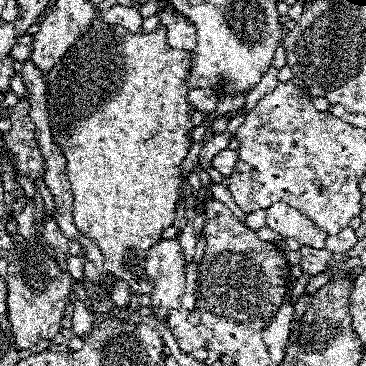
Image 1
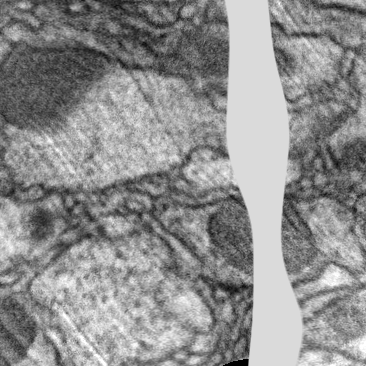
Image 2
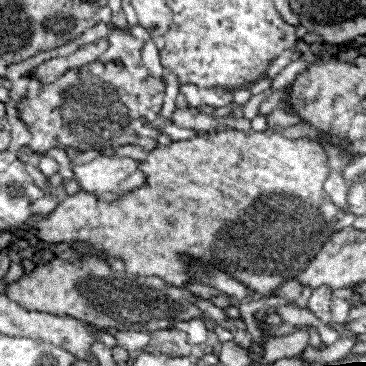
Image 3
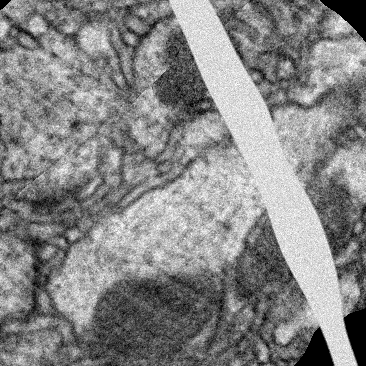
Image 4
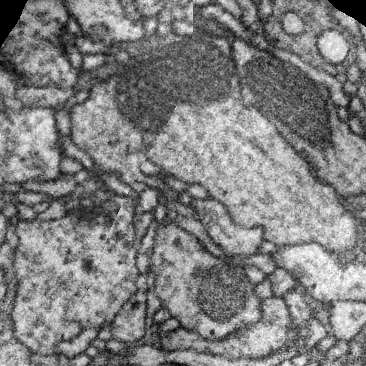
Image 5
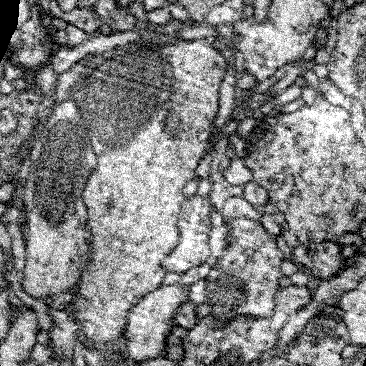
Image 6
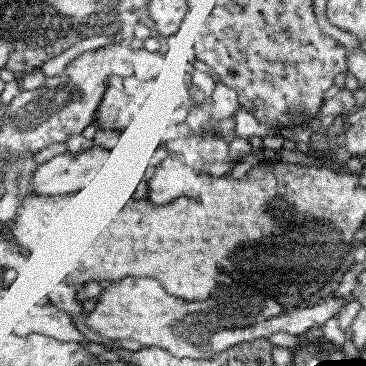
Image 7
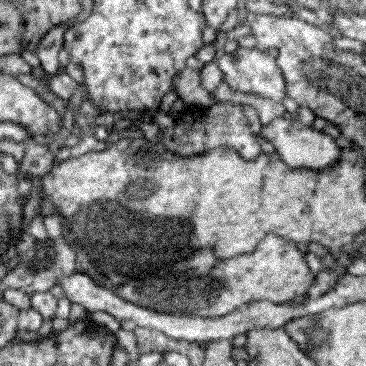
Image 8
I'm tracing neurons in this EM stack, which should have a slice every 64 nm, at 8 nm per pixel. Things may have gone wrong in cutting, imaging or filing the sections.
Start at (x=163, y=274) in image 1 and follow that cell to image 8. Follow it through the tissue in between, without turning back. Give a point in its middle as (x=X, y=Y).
(x=196, y=131)

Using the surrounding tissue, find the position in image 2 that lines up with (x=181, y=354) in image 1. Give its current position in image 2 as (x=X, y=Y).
(x=355, y=209)

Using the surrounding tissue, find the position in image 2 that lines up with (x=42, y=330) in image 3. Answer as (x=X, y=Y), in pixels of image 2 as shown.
(x=308, y=16)

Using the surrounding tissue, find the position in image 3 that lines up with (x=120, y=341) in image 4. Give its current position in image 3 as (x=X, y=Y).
(x=301, y=232)

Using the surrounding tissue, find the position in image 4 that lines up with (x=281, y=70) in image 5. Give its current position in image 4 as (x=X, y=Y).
(x=266, y=289)

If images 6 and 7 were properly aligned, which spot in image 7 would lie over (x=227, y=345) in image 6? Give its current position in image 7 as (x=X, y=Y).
(x=62, y=106)

